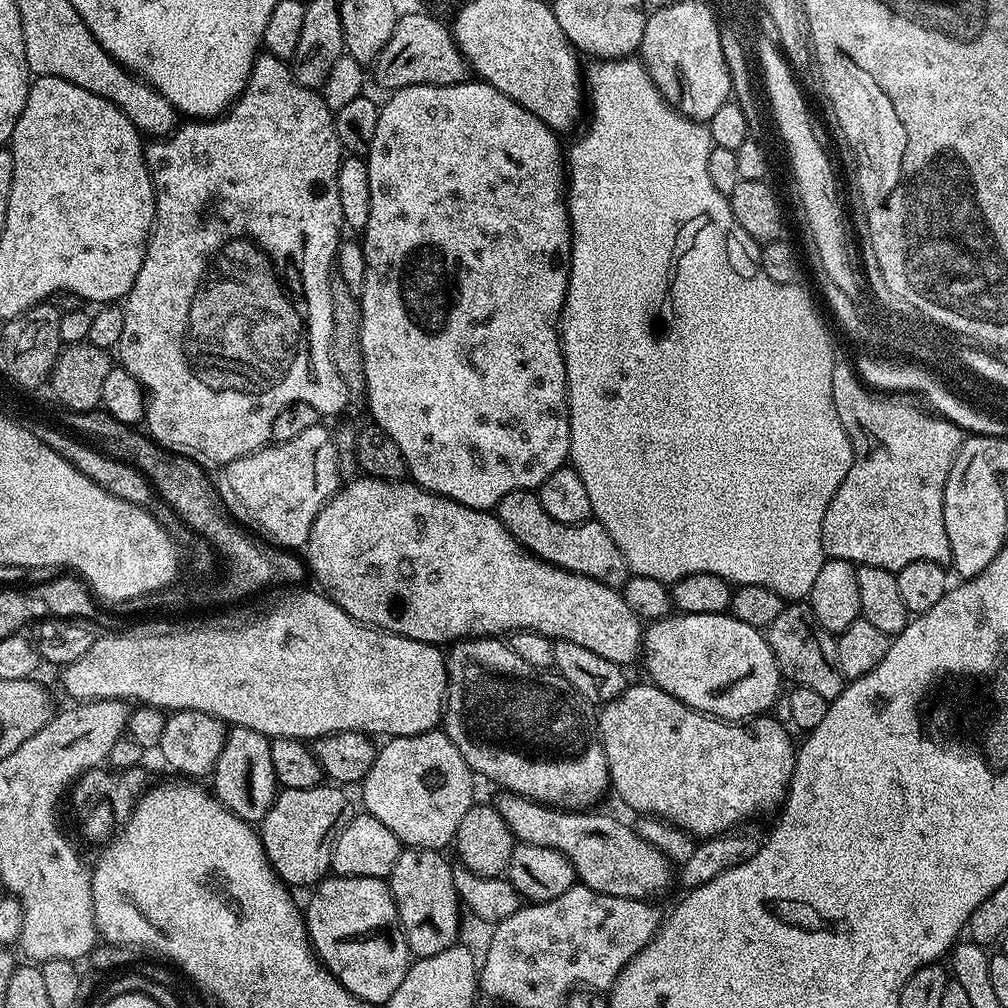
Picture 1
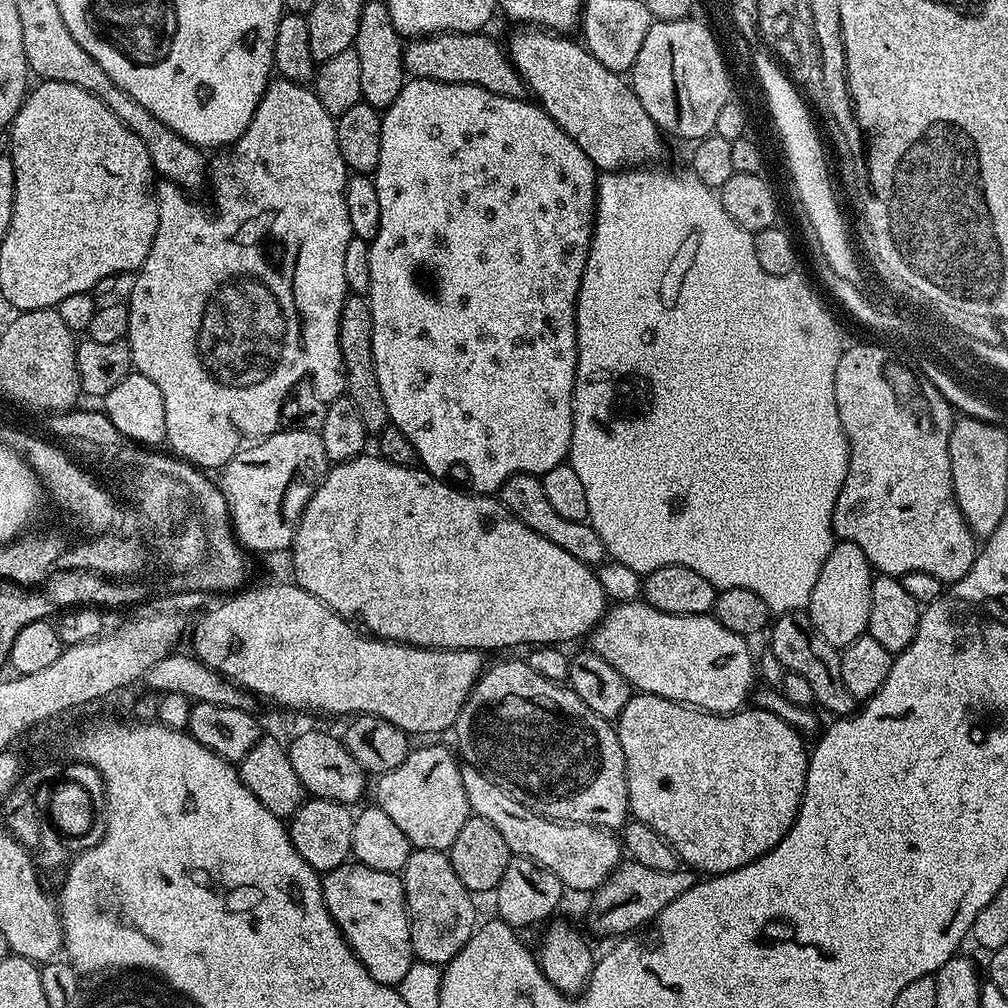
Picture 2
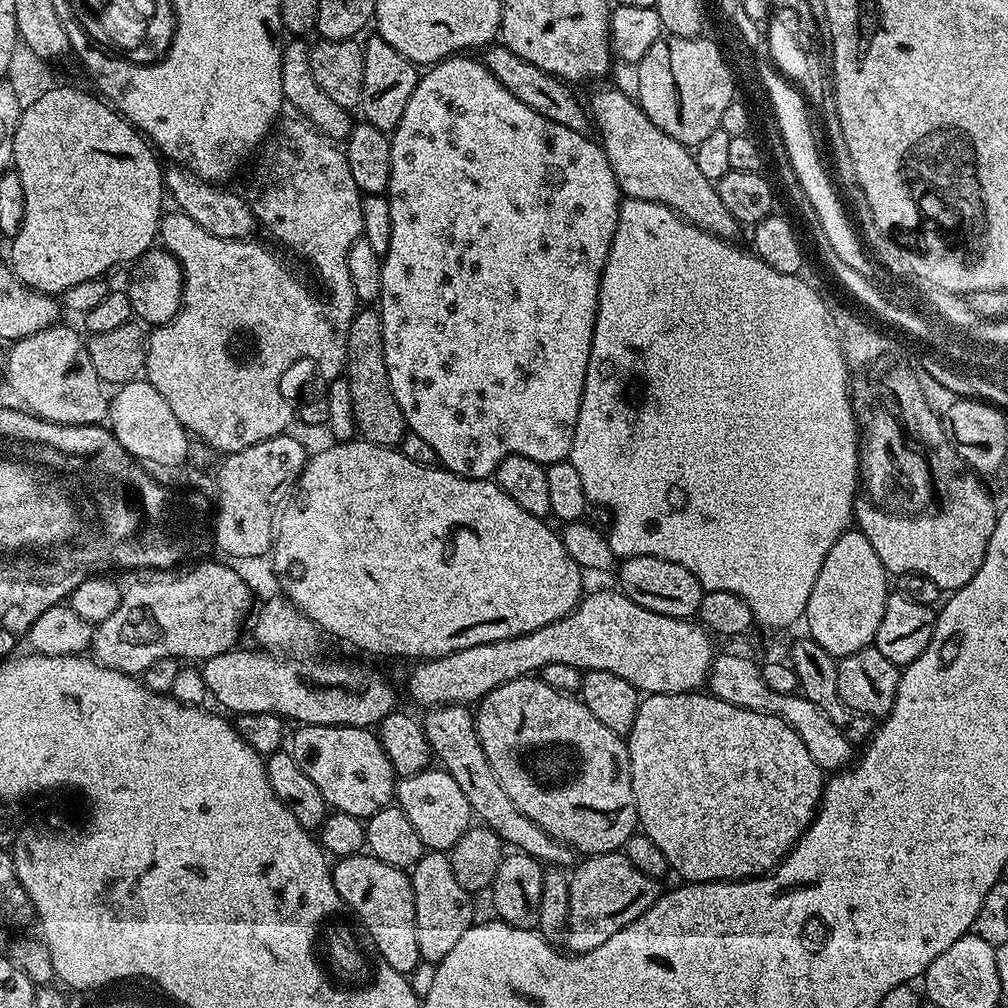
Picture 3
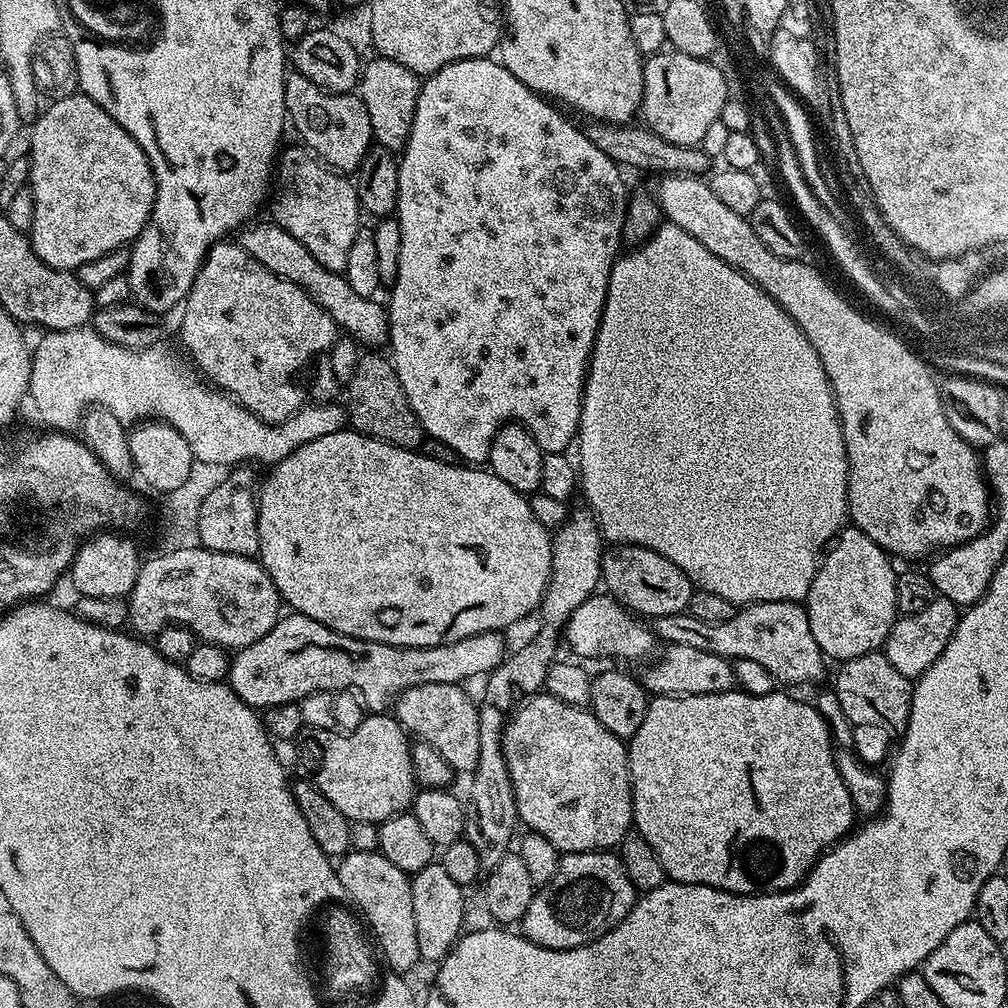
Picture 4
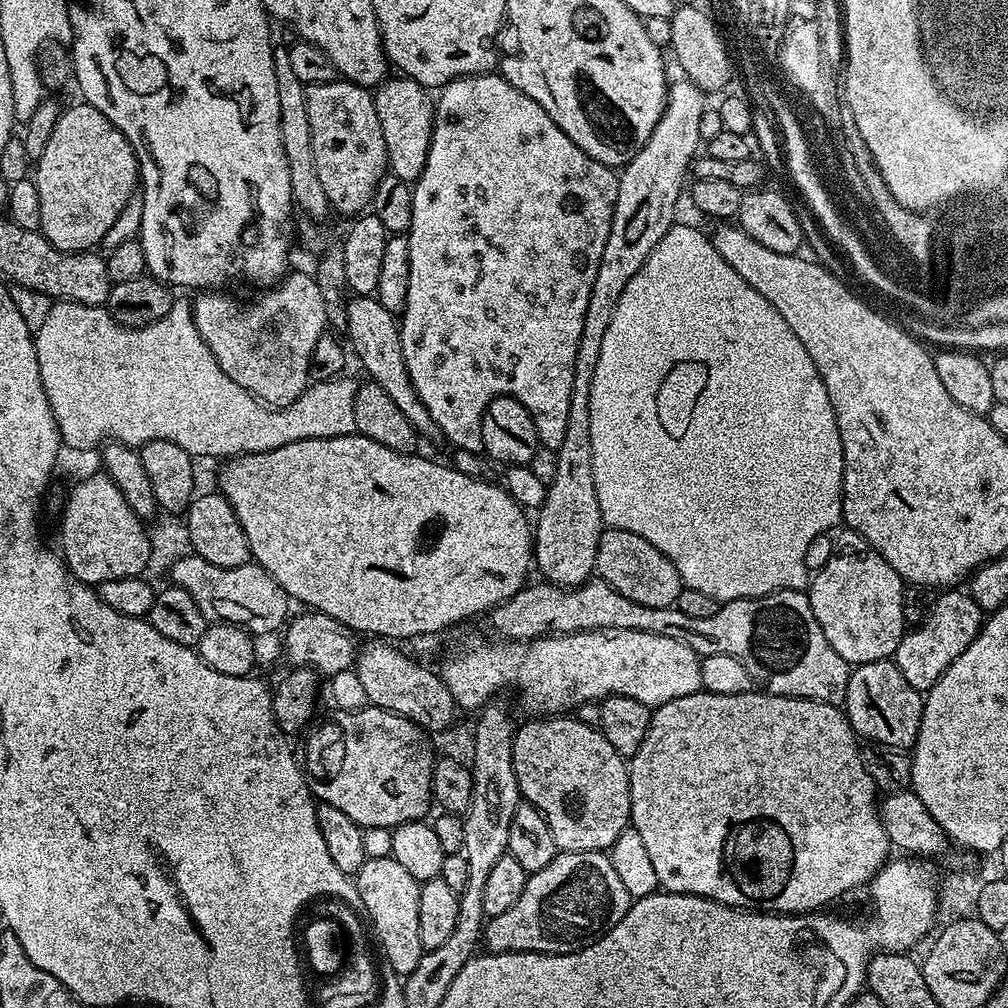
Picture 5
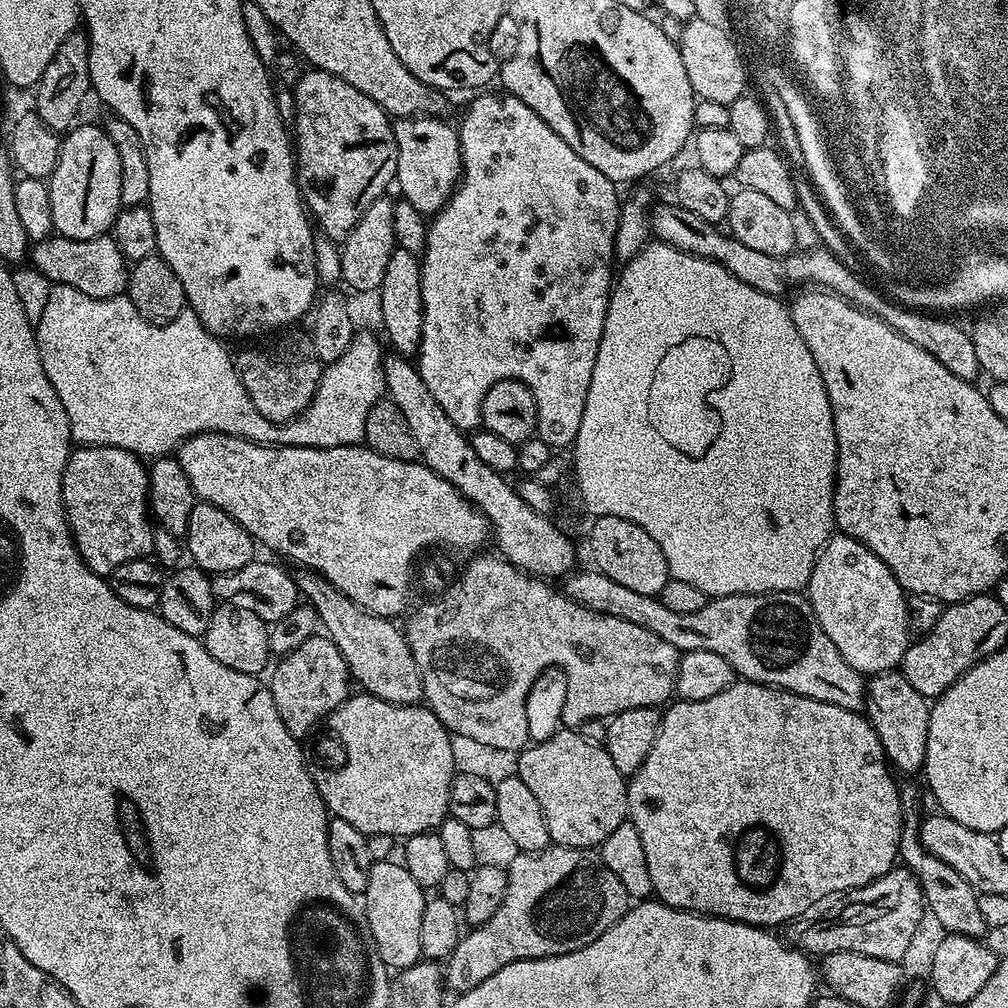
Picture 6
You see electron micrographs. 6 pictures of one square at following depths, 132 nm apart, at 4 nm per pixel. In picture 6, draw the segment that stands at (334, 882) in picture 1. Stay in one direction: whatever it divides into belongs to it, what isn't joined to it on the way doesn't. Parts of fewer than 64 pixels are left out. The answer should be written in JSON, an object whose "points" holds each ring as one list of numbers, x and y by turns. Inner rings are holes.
{"points":[[395,859,378,860,373,863,370,870,370,882,366,882,366,890,362,893,364,902,364,913,368,919,367,935,372,937,376,944,376,953,380,956,380,963,390,970,409,968,421,963,422,957,418,946,418,934,420,933,420,923,422,923,422,910,426,899,426,889,414,878,410,878,410,870,404,868,403,863]]}

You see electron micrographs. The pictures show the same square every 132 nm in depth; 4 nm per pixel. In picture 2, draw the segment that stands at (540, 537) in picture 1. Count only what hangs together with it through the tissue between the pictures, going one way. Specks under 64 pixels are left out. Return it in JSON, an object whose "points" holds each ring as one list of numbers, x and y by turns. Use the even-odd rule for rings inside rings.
{"points":[[525,472,512,476,500,487,498,499,501,504,506,506,506,510,510,510,510,514,514,514,514,518,518,518,526,526,530,526,530,530,534,530,542,538,554,542,554,546,562,546,562,550,566,550,566,554,574,554,574,558,578,558,583,564,589,566,599,566,605,563,606,553,602,538,598,538,598,534,593,530,591,524,570,522,566,518,562,518,562,514,556,513,550,507,549,500,546,499,540,477,531,476]]}

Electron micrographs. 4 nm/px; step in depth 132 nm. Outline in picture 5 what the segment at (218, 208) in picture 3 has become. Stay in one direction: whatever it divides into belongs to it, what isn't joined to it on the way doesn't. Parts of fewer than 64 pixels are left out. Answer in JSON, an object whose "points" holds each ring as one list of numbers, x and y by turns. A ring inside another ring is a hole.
{"points":[[353,295,346,305,349,316,349,328,346,336,348,340,352,339,352,348,356,351,356,356,360,359,361,366,368,371,367,379,382,386,382,390,386,390,386,394,390,394,390,398,398,406,398,410,402,410,402,414,406,414,406,418,410,418,410,422,416,427,416,431,421,437,432,435,435,437,438,429,434,418,430,418,426,406,422,406,422,402,410,382,410,374,406,370,406,358,402,358,400,325,397,317,390,310,386,310,386,306,382,306,382,302,376,299,375,295]]}

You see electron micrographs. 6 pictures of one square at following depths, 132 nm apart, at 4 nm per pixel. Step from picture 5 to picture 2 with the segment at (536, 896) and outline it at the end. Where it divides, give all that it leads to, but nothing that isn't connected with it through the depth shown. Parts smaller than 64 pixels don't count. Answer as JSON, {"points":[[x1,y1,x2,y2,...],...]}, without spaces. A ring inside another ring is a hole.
{"points":[[622,862,608,875,607,882,591,893,592,905,588,908,588,920,600,936,623,937,651,924,658,913,674,902,674,898,686,894,686,890,693,888,697,882,697,873,684,866,677,867,674,872,667,872]]}

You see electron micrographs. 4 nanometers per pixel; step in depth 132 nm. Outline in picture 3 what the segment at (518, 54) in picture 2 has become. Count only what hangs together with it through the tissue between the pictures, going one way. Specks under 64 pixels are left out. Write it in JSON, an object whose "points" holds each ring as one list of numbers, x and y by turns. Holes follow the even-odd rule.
{"points":[[604,88,593,94,592,106,590,104,591,123,595,131,600,131,598,143,614,170,616,185,620,187,621,193,630,200,658,202,666,206,669,212,677,212,688,224,698,226,723,240,735,241,736,235,742,232,742,225,734,218,734,214,730,214,730,210,726,210,726,206,722,206,722,198,718,198,715,183,699,172,698,162,694,162,689,145,679,144,677,140,670,138,670,134,658,130,658,126,650,122,639,103,629,96,616,88]]}

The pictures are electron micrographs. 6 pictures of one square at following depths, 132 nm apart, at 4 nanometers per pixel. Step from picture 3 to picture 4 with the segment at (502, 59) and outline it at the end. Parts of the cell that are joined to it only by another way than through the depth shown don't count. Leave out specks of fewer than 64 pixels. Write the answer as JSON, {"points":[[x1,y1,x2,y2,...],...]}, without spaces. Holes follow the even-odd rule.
{"points":[[593,121,587,125,588,137,594,146,597,146,607,157,617,164,626,167,648,168,659,174,671,174,673,176,699,176,703,177,709,171,710,157,699,146,691,144,671,144,662,139,650,128,632,124,616,125]]}

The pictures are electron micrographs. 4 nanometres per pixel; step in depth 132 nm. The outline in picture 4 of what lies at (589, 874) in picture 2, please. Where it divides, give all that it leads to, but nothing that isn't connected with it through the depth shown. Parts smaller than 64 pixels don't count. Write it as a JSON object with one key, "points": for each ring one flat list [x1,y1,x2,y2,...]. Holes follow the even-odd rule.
{"points":[[431,684,410,686,394,701,394,715,404,731,416,740,426,742,450,762,453,773,470,774,478,762,478,714,477,701,471,700,459,684]]}

